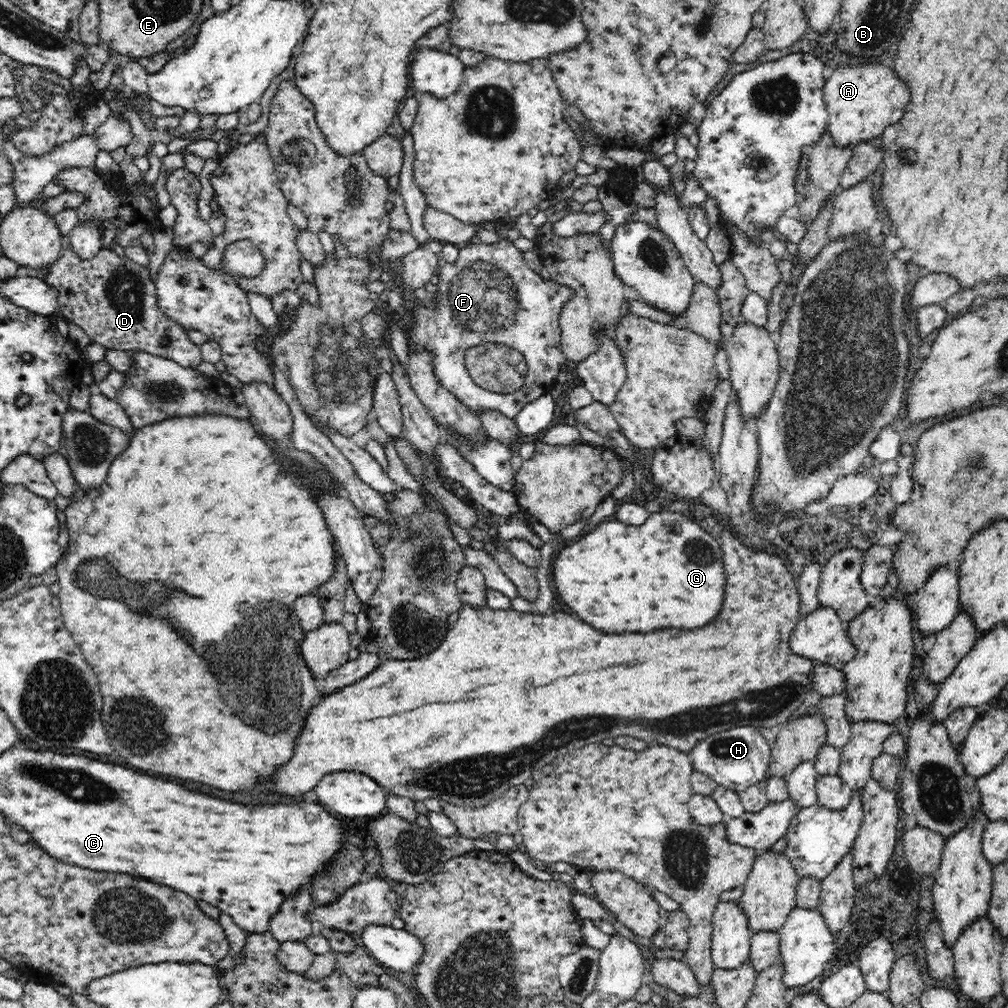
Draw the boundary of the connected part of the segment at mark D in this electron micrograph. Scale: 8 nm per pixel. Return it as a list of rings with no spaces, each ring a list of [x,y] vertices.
[[[72,247],[66,248],[55,263],[45,268],[43,281],[50,283],[59,292],[58,317],[76,324],[97,344],[112,350],[144,351],[172,360],[184,368],[196,369],[203,361],[200,345],[188,338],[189,330],[182,329],[162,313],[157,304],[156,285],[150,278],[148,267],[140,266],[128,257],[119,256],[112,249],[101,248],[94,258],[84,260]]]

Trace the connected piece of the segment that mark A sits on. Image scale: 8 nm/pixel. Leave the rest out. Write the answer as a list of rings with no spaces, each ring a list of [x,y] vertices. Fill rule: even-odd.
[[[860,60],[855,65],[836,67],[825,80],[822,93],[828,112],[827,130],[836,145],[852,149],[864,141],[880,137],[884,129],[896,124],[903,117],[910,98],[908,86],[896,77],[892,67],[881,63],[866,64]]]

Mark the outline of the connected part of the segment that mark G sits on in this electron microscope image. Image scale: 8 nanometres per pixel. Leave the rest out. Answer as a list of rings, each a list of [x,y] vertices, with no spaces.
[[[650,512],[641,524],[628,526],[616,520],[602,520],[596,530],[566,546],[551,566],[556,586],[553,594],[562,598],[574,614],[596,626],[596,630],[616,630],[616,634],[658,628],[692,630],[708,624],[720,612],[727,588],[723,550],[715,537],[678,512]]]

